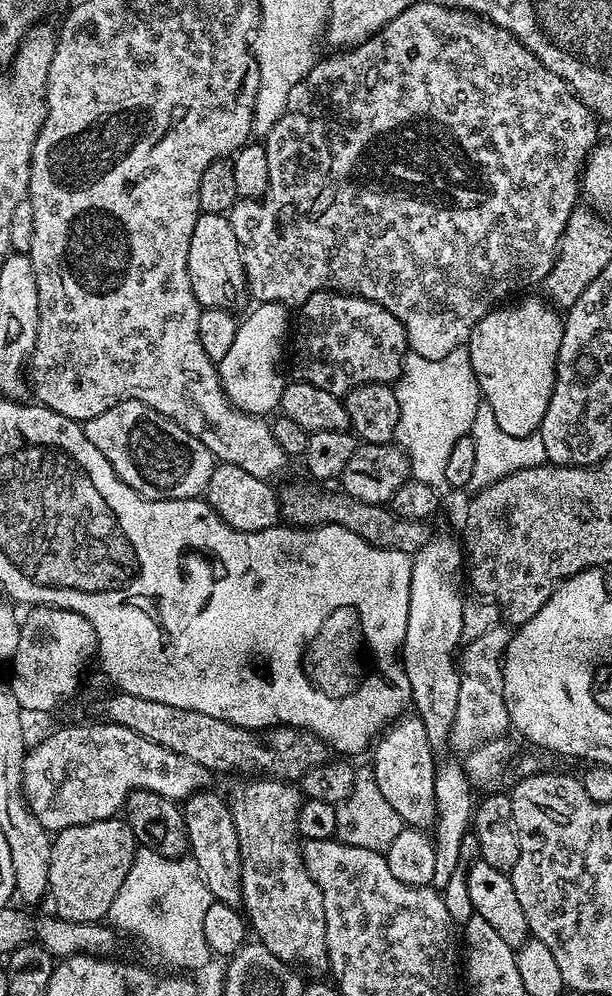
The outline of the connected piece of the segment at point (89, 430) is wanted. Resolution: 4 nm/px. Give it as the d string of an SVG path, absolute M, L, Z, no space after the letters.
M137 400L118 402L98 418L83 421L83 426L86 438L114 466L114 474L148 500L195 500L207 493L214 467L210 450L158 410Z

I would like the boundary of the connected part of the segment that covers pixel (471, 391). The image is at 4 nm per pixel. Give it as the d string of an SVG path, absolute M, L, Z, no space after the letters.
M467 347L450 350L446 358L437 360L422 358L415 354L405 355L400 377L395 381L394 387L400 411L395 443L406 454L411 479L426 482L426 486L437 490L447 489L446 462L454 451L454 442L458 442L458 438L469 435L474 416L482 403L480 387L474 378L474 370L470 366Z

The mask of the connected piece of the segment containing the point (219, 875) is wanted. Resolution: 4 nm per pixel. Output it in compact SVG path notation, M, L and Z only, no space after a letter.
M213 790L195 792L183 801L184 821L190 855L198 862L198 870L210 890L213 901L231 908L243 905L242 882L240 881L240 847L238 832L234 830L231 807Z

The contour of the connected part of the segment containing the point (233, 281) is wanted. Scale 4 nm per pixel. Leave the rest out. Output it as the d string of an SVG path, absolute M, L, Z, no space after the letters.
M201 212L198 222L194 222L194 234L190 234L190 254L188 255L188 269L190 270L190 286L194 290L194 298L201 308L227 308L233 307L232 303L246 292L244 278L244 263L242 250L234 230L230 226L227 215L210 214Z

